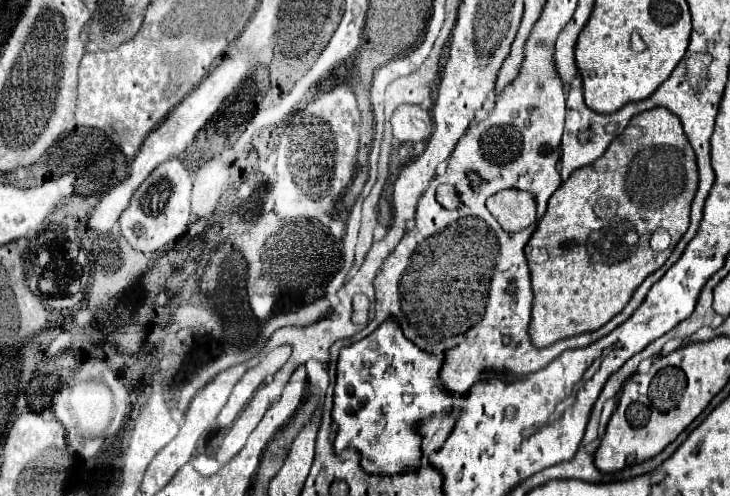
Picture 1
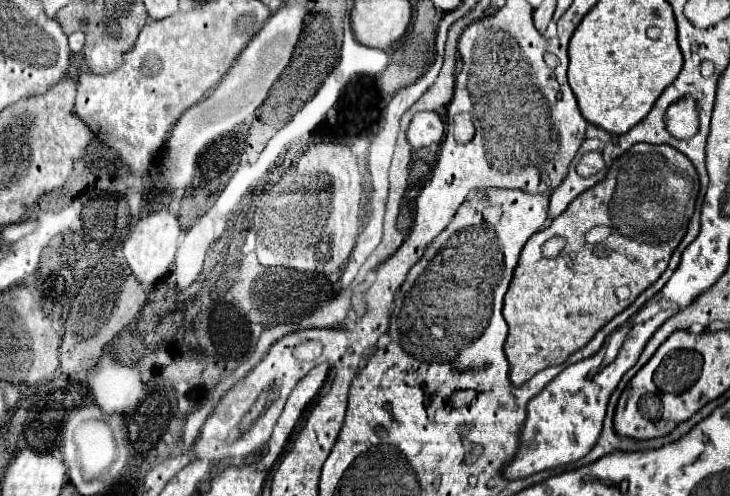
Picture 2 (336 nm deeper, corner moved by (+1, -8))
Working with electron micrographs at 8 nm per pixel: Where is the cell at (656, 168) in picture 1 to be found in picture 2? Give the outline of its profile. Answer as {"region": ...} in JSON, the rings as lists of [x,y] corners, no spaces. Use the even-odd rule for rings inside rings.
{"region":[[[637,143],[613,161],[603,181],[599,181],[593,189],[587,189],[587,193],[579,195],[567,207],[565,213],[561,213],[557,219],[551,221],[549,227],[535,233],[535,237],[527,241],[527,245],[521,251],[503,305],[503,317],[509,325],[505,357],[509,361],[509,379],[515,387],[523,385],[535,373],[551,365],[561,365],[571,353],[587,345],[605,323],[609,323],[615,315],[625,311],[637,299],[637,295],[641,295],[649,285],[653,285],[661,277],[661,273],[667,269],[673,249],[681,243],[681,239],[687,233],[689,219],[695,211],[697,195],[697,171],[681,151],[667,145]],[[597,225],[611,227],[611,235],[597,245],[589,245],[585,241],[585,233]],[[553,237],[563,237],[565,247],[559,251],[557,257],[547,259],[543,255],[543,245]],[[617,287],[627,287],[629,297],[619,299],[615,293]]]}

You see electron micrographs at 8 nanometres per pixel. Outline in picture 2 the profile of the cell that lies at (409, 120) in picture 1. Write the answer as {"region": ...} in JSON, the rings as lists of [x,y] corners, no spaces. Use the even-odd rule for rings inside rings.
{"region":[[[433,111],[417,113],[407,129],[407,139],[413,145],[413,149],[439,145],[443,141],[443,135],[445,135],[445,123]]]}

